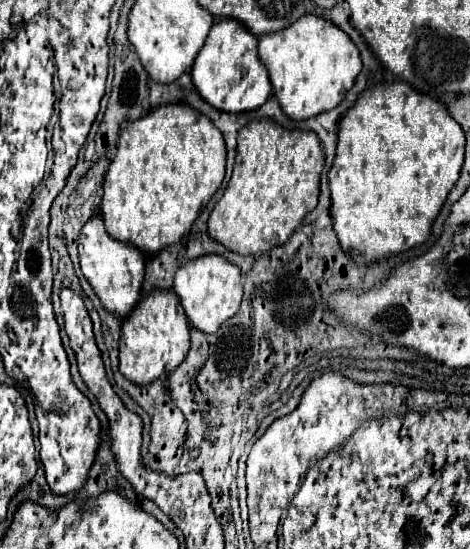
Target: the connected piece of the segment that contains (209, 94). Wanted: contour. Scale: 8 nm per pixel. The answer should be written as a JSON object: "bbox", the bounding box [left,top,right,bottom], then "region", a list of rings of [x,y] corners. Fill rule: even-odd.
{"bbox":[192,20,272,112],"region":[[[218,20],[212,24],[206,44],[198,52],[194,66],[192,66],[192,82],[198,90],[198,94],[216,110],[222,112],[250,112],[260,108],[268,96],[272,94],[270,78],[258,62],[258,38],[246,30],[240,22],[234,20]]]}

